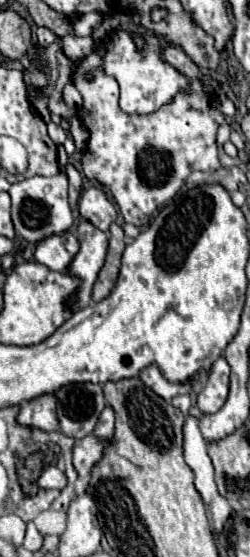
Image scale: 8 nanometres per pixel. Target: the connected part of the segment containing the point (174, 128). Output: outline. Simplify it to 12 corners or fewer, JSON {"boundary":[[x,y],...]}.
{"boundary":[[104,48],[72,80],[90,134],[82,172],[148,224],[190,172],[220,168],[200,68],[146,116],[120,110]]}

